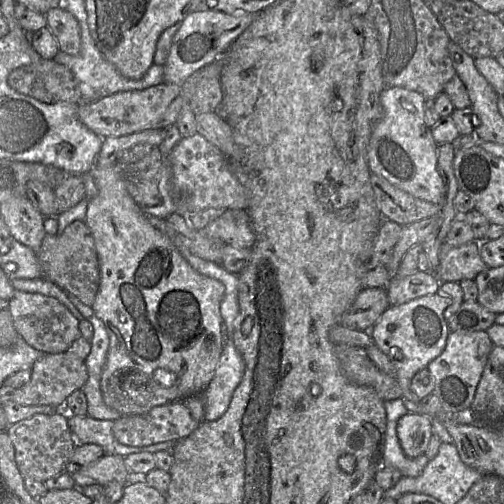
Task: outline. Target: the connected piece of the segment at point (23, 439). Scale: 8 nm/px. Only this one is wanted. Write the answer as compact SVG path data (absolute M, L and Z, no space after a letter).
M68 413L35 414L9 425L5 430L15 449L16 465L24 478L43 481L65 471L65 466L78 444L68 423Z

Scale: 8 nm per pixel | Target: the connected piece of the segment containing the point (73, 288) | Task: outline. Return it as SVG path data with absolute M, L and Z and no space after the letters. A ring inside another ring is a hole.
M85 220L73 221L60 234L46 234L36 257L43 278L75 295L87 306L93 305L100 284L100 265L94 237Z

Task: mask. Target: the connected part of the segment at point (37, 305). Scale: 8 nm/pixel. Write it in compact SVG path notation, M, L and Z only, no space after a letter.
M15 290L9 300L9 309L14 327L21 338L42 353L66 352L72 343L82 336L79 330L79 320L56 298Z

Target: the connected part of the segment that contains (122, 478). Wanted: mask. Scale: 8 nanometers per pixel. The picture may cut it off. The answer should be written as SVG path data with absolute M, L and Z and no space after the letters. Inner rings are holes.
M104 454L97 461L73 473L75 487L86 487L93 484L106 485L111 481L126 484L130 480L124 457L117 454Z

